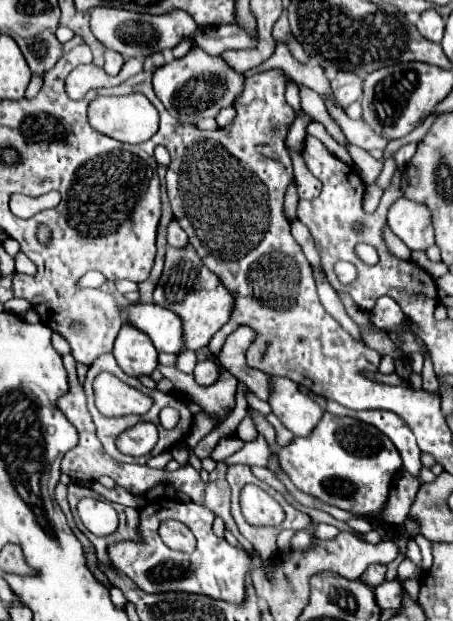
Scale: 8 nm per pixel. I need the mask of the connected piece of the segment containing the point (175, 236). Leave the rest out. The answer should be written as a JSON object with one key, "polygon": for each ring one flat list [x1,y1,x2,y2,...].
{"polygon":[[171,220,169,226,167,226,167,242,169,242,169,244,175,244,177,248,189,242,189,240,187,240,187,234,183,232,183,228,179,226,177,220]]}

